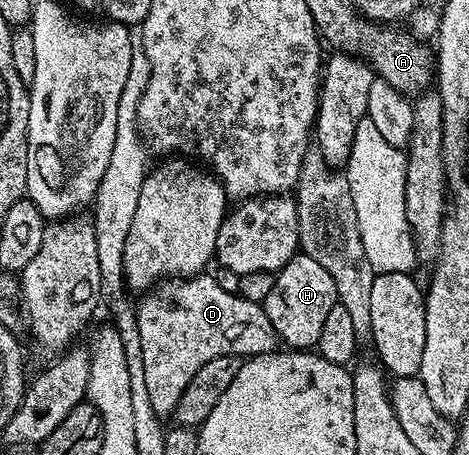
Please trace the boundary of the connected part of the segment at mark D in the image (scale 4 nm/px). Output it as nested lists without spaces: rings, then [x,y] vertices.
[[[197,275],[187,279],[172,279],[151,291],[135,306],[138,339],[142,339],[142,367],[146,370],[146,395],[150,395],[150,407],[154,407],[157,417],[171,418],[176,412],[178,399],[186,391],[190,379],[198,375],[201,367],[206,367],[210,359],[230,355],[247,359],[260,353],[270,353],[277,348],[278,338],[270,319],[266,319],[264,306],[251,302],[239,293],[222,291],[210,275]]]

